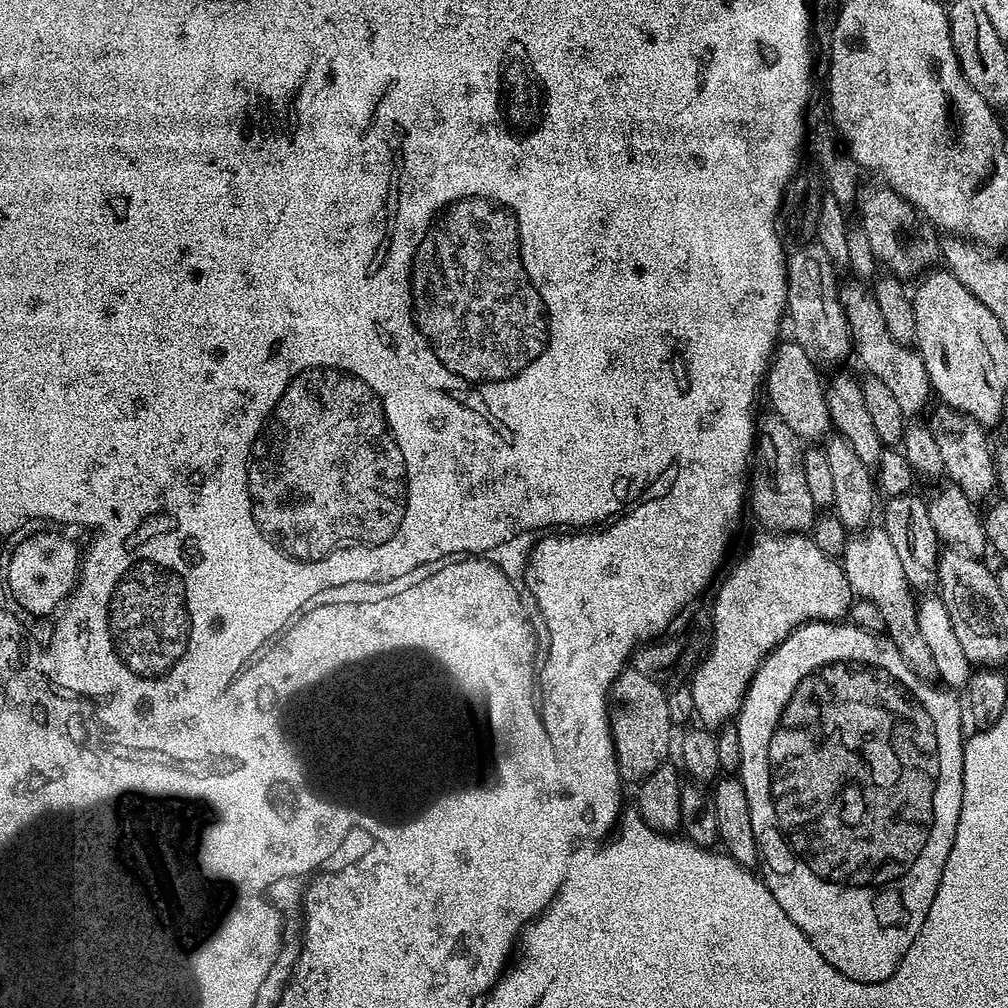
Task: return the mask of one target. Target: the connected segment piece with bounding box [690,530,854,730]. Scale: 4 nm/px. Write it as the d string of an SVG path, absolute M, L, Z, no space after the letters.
M767 530L757 531L757 536L748 544L748 549L737 558L727 569L728 577L724 581L719 581L720 589L716 592L716 597L712 600L712 632L710 631L710 643L703 653L702 659L695 665L696 673L690 679L690 687L692 689L692 711L698 717L699 723L709 730L719 729L722 725L731 721L733 717L739 713L740 707L744 704L744 695L748 693L750 682L754 678L756 671L760 669L760 663L765 660L771 652L773 652L779 644L789 636L795 628L801 628L804 624L810 624L817 620L827 620L829 622L840 622L849 615L854 599L854 593L850 582L844 573L843 563L835 556L827 556L822 554L822 550L818 550L818 546L813 542L811 535L801 534L799 532L770 532Z

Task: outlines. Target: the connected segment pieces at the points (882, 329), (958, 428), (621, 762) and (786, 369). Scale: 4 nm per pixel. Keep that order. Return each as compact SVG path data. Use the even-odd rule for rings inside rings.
M863 283L844 284L840 290L840 301L846 314L848 332L852 335L855 359L860 359L863 370L869 376L877 376L894 394L898 406L902 406L905 417L916 418L924 407L929 407L928 399L933 399L932 384L926 374L926 366L920 353L906 345L900 345L886 330L885 319L878 308L875 294ZM866 288L866 289L864 289ZM928 404L928 405L927 405Z
M947 406L931 409L938 450L942 453L942 466L947 479L958 485L962 494L973 502L981 502L997 491L996 462L993 449L988 449L988 436L985 425L972 420L966 414Z
M631 666L625 667L624 671L617 676L616 680L612 684L612 690L610 693L610 711L608 714L608 727L611 729L612 735L612 750L616 754L616 765L618 766L618 770L620 771L620 779L621 781L627 782L628 780L632 783L632 786L639 785L641 780L645 780L647 776L650 774L654 774L654 770L658 770L658 766L660 764L665 763L669 759L668 756L668 747L673 747L674 744L674 736L672 740L672 731L674 731L674 725L672 719L670 718L670 706L668 705L668 693L662 687L661 689L658 686L659 683L655 679L650 677L646 677L644 674L640 674L638 670L632 668Z
M795 342L781 343L773 353L768 367L766 400L768 396L769 402L776 407L773 408L775 415L780 416L782 422L786 422L786 426L790 426L790 430L794 430L794 434L798 434L804 442L823 441L832 428L824 393L826 384L823 379L820 381L819 370L817 361L811 360L806 350L802 350L802 346Z

